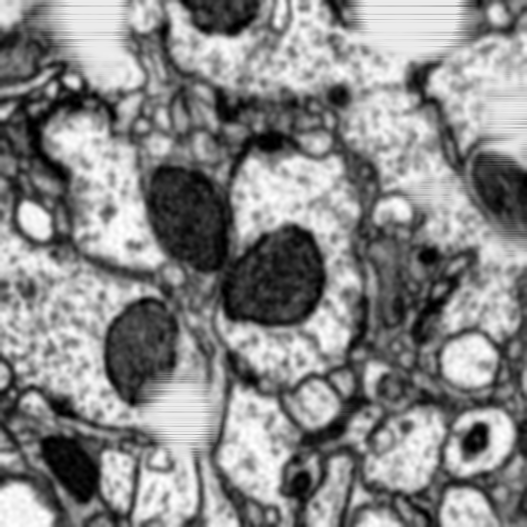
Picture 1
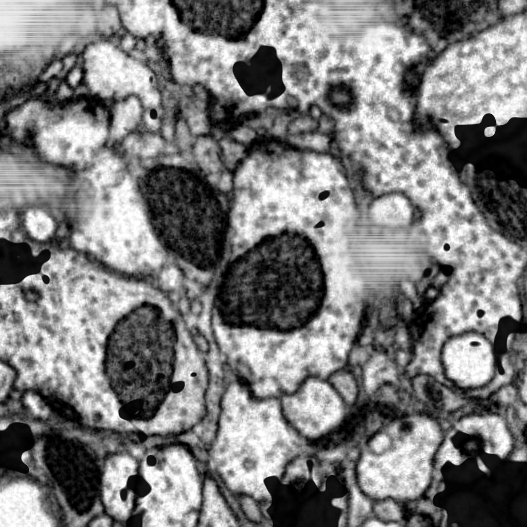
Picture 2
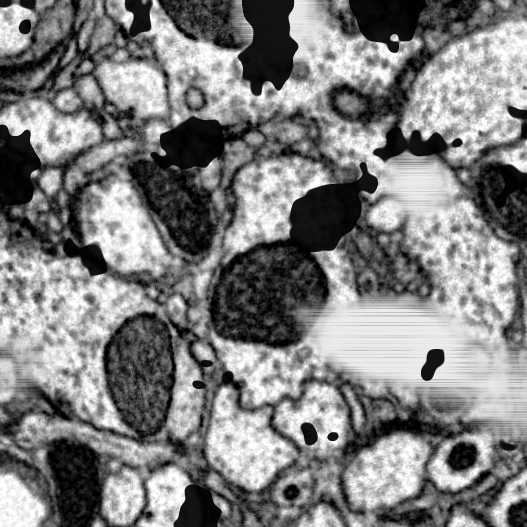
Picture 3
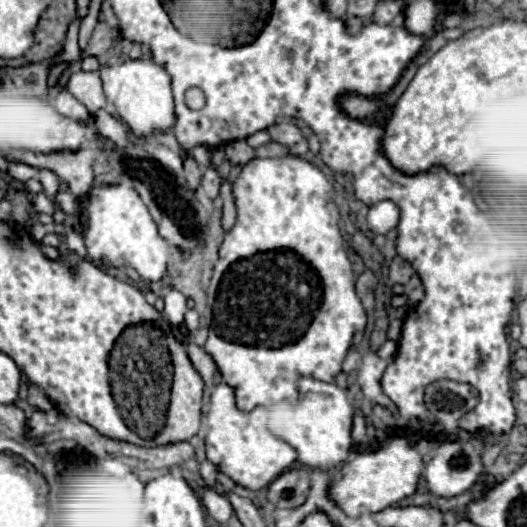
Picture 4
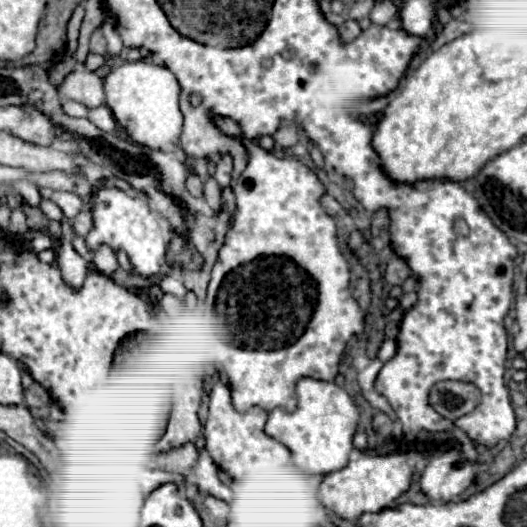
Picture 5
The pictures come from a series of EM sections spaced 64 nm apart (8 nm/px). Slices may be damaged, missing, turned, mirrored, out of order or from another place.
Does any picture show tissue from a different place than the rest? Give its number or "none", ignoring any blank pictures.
none

